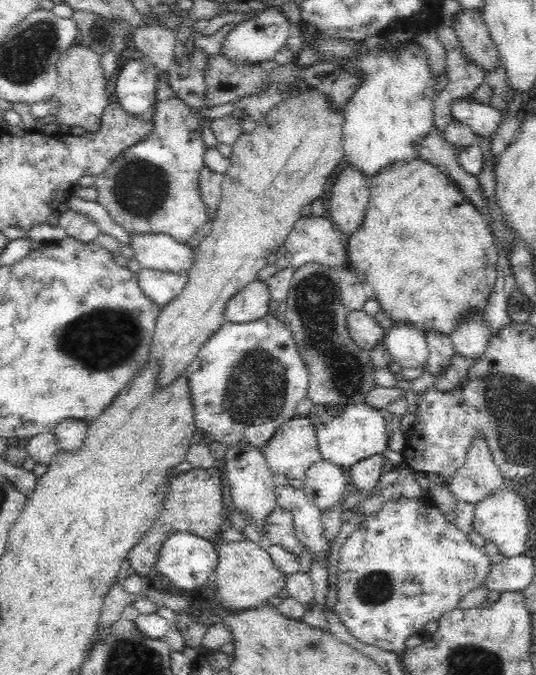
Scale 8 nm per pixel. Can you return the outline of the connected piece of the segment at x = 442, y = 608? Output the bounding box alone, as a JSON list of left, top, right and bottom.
[333,497,495,653]

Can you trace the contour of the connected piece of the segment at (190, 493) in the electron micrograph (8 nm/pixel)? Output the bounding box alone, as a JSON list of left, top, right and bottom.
[126,464,226,579]

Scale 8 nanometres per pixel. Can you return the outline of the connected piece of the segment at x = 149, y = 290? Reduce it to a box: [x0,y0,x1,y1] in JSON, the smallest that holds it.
[137,269,189,307]

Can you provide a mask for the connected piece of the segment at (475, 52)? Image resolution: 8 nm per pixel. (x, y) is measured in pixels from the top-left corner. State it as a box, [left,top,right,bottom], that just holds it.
[452,9,499,74]

